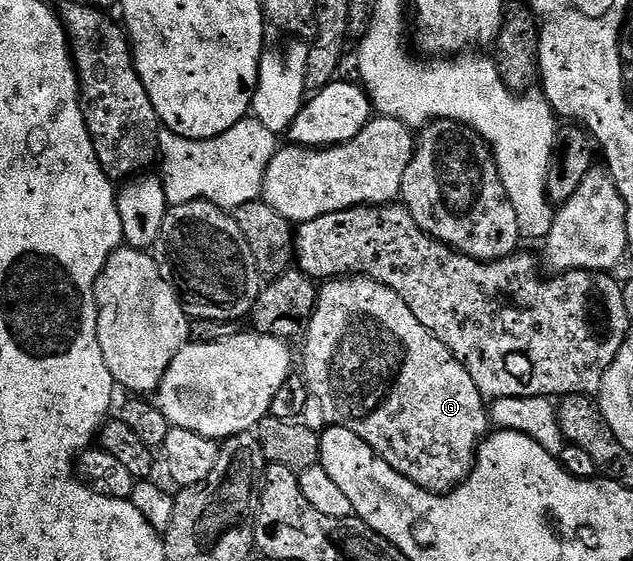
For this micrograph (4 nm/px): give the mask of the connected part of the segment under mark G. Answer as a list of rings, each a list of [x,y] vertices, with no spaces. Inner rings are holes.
[[[341,277],[325,282],[319,288],[316,308],[303,343],[302,374],[309,392],[320,393],[320,389],[324,389],[330,361],[338,359],[348,371],[354,371],[354,365],[358,365],[354,359],[368,359],[364,365],[382,365],[382,371],[372,371],[372,367],[368,367],[368,377],[364,371],[362,385],[368,389],[368,413],[364,407],[360,409],[360,417],[354,421],[354,433],[358,433],[358,437],[373,447],[395,471],[402,473],[402,477],[414,481],[425,491],[437,493],[447,493],[468,478],[476,461],[476,452],[490,431],[486,400],[478,385],[474,385],[474,376],[452,356],[447,345],[438,341],[438,337],[434,337],[434,333],[410,313],[410,305],[406,305],[398,293],[378,281],[363,277]]]

